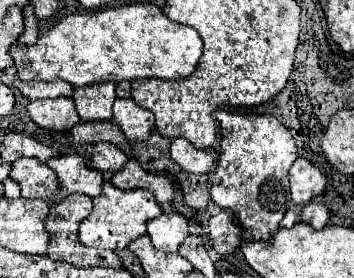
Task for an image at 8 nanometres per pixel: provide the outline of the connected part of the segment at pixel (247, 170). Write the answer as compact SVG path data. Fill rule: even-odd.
M217 111L221 127L219 165L213 173L211 199L221 209L231 209L245 229L261 229L263 240L279 229L279 221L289 209L289 167L297 159L295 141L285 125L271 115L241 115Z

